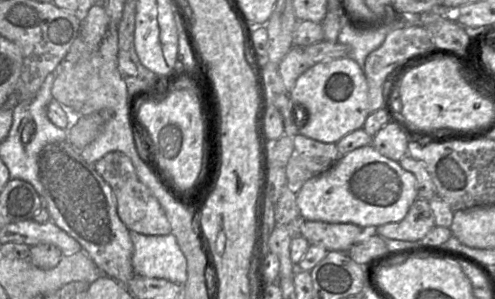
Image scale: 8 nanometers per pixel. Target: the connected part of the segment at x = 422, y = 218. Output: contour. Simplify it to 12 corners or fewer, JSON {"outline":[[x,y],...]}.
{"outline":[[417,198],[401,221],[377,226],[382,238],[419,242],[434,226]]}

